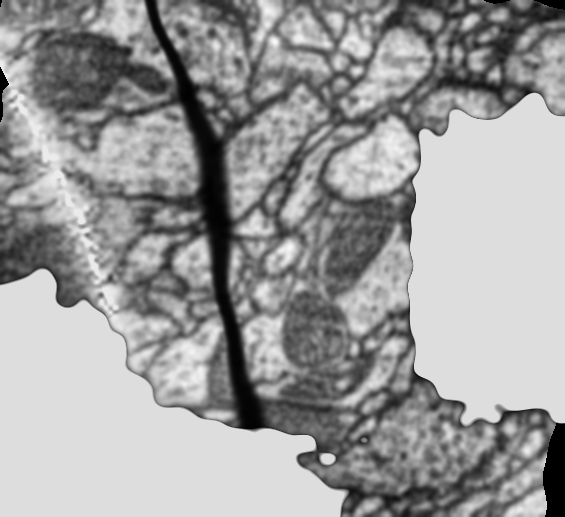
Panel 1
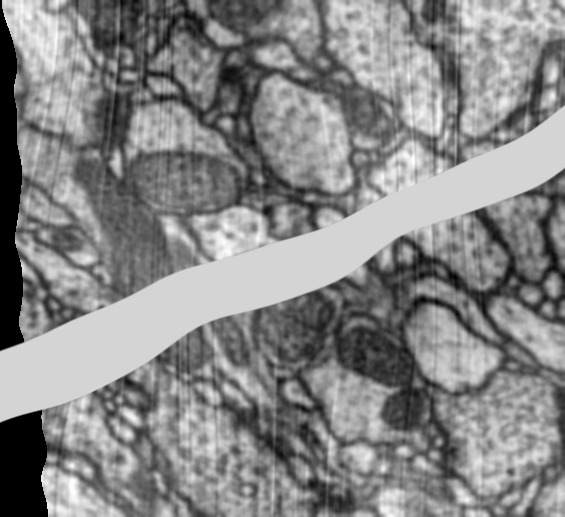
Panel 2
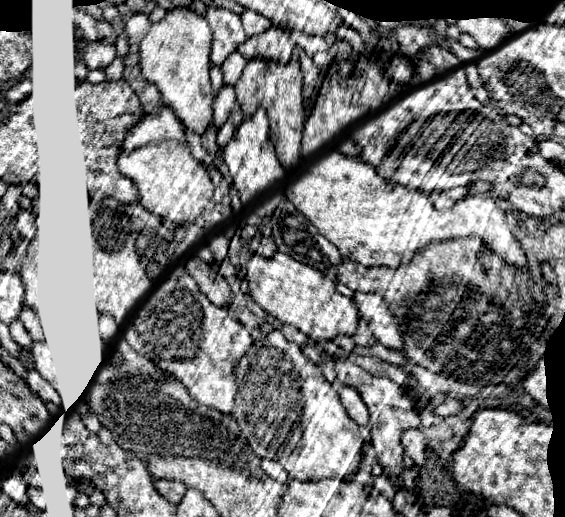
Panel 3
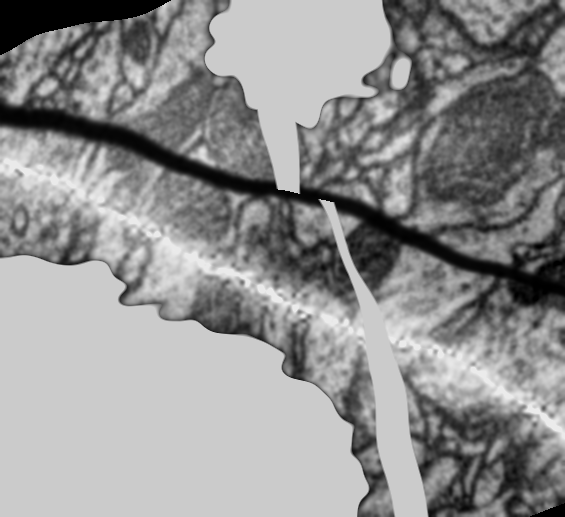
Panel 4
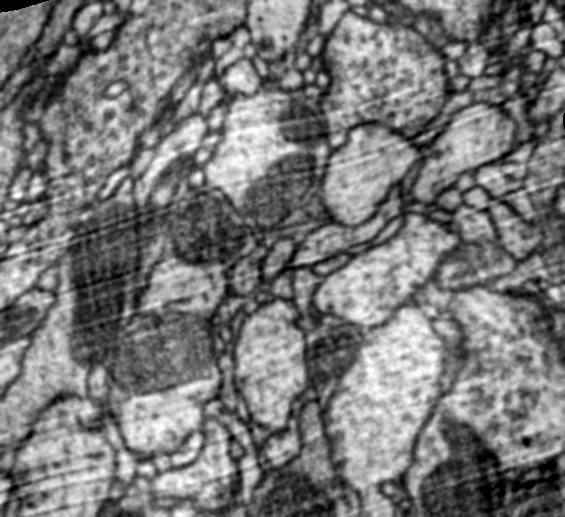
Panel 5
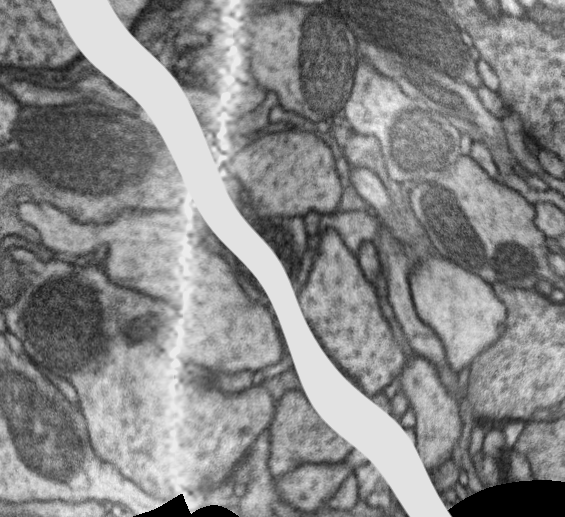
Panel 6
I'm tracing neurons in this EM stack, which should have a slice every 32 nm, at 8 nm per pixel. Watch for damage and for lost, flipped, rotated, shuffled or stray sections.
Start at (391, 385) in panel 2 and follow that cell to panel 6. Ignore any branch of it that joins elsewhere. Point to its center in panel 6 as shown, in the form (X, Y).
(483, 225)

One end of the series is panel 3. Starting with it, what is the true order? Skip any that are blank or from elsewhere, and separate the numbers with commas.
3, 4, 5, 1, 6, 2

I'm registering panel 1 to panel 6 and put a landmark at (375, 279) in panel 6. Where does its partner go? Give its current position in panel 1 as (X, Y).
(281, 183)

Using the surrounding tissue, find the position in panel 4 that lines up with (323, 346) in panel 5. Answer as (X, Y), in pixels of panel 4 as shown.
(358, 255)

